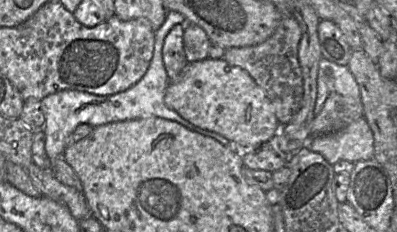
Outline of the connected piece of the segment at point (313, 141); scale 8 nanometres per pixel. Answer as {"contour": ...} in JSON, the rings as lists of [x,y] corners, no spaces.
{"contour":[[[363,117],[340,131],[312,137],[306,146],[321,154],[331,165],[340,160],[353,163],[371,160],[374,156],[373,133]]]}

